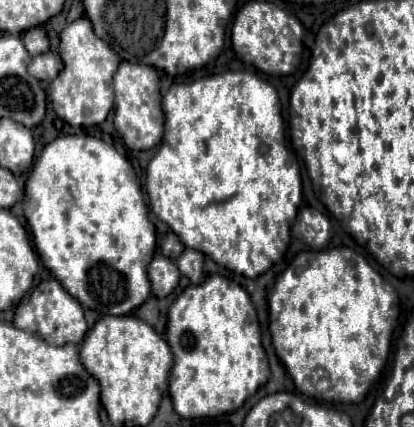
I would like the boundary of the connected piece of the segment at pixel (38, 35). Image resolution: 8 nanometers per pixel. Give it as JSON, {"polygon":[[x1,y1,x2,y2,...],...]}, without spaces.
{"polygon":[[43,26,27,30,21,38,23,38,23,44,25,44,25,48,29,50,31,56,43,54,43,52,49,50,49,38,47,38,47,32,43,30]]}

